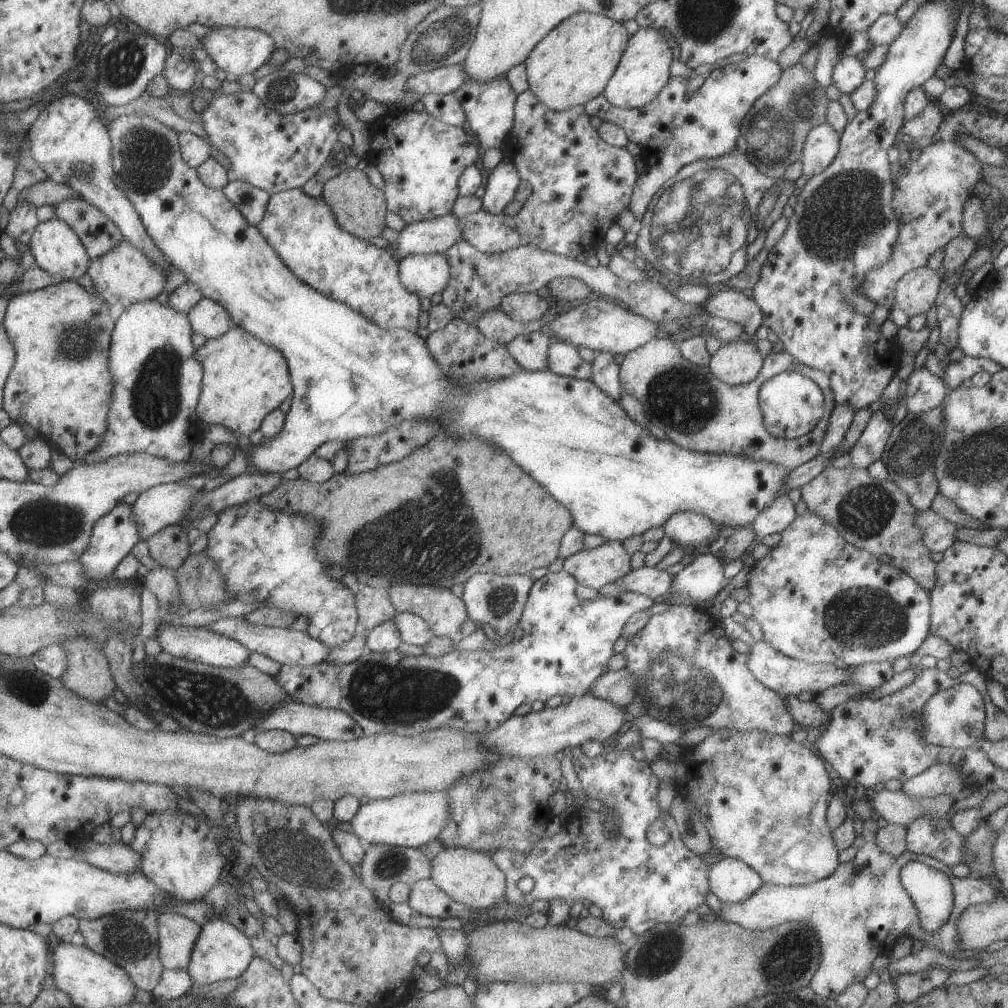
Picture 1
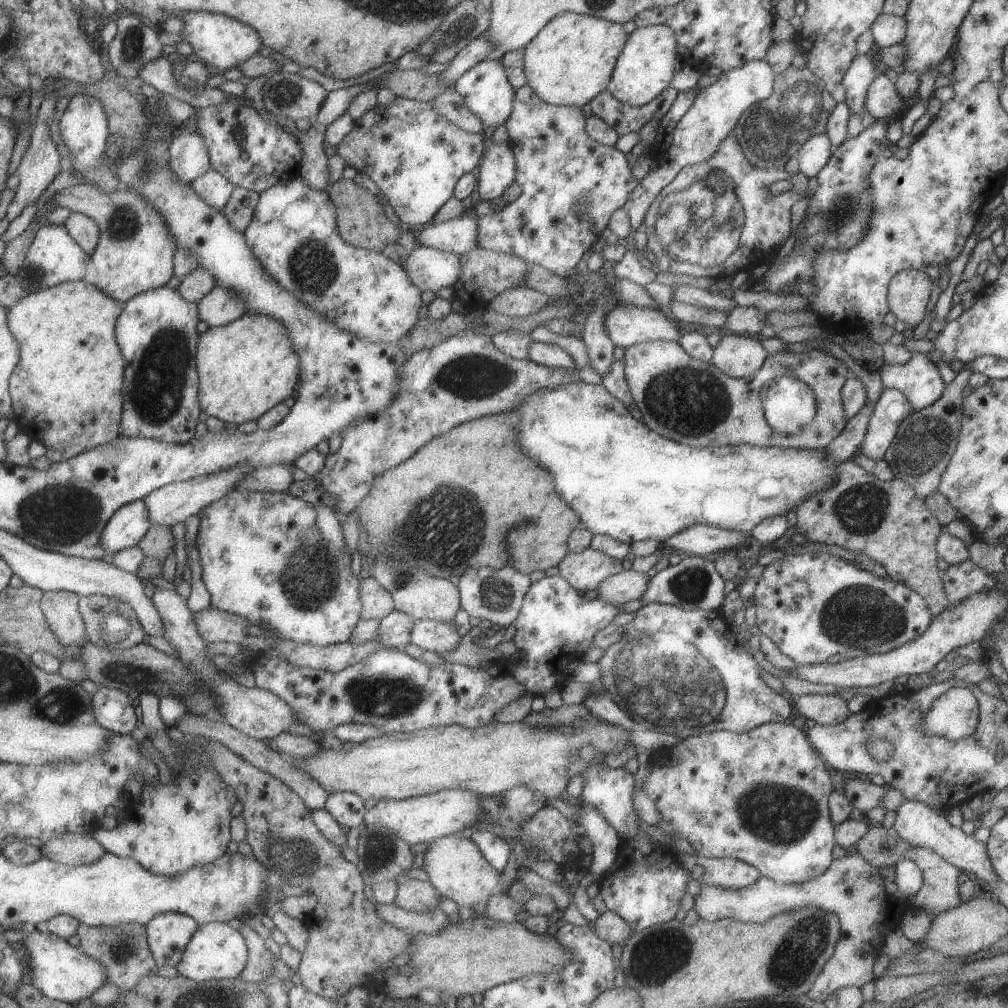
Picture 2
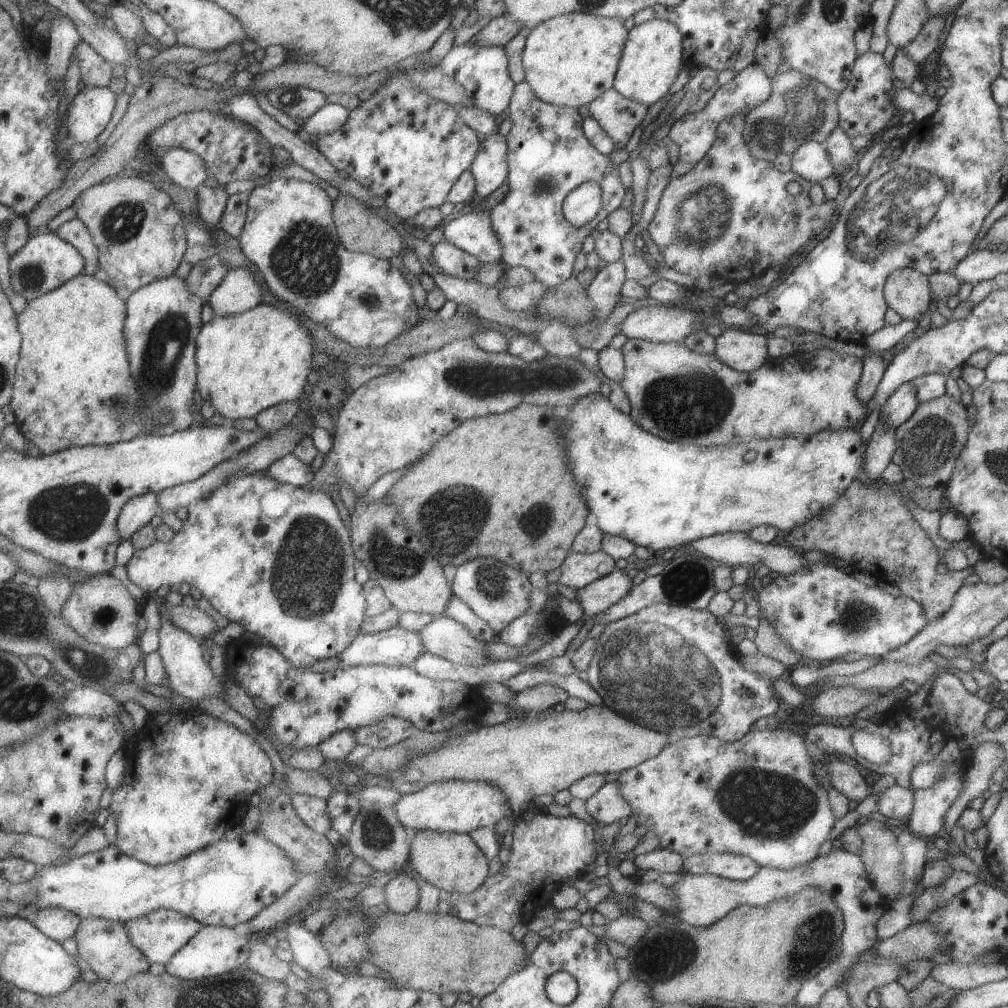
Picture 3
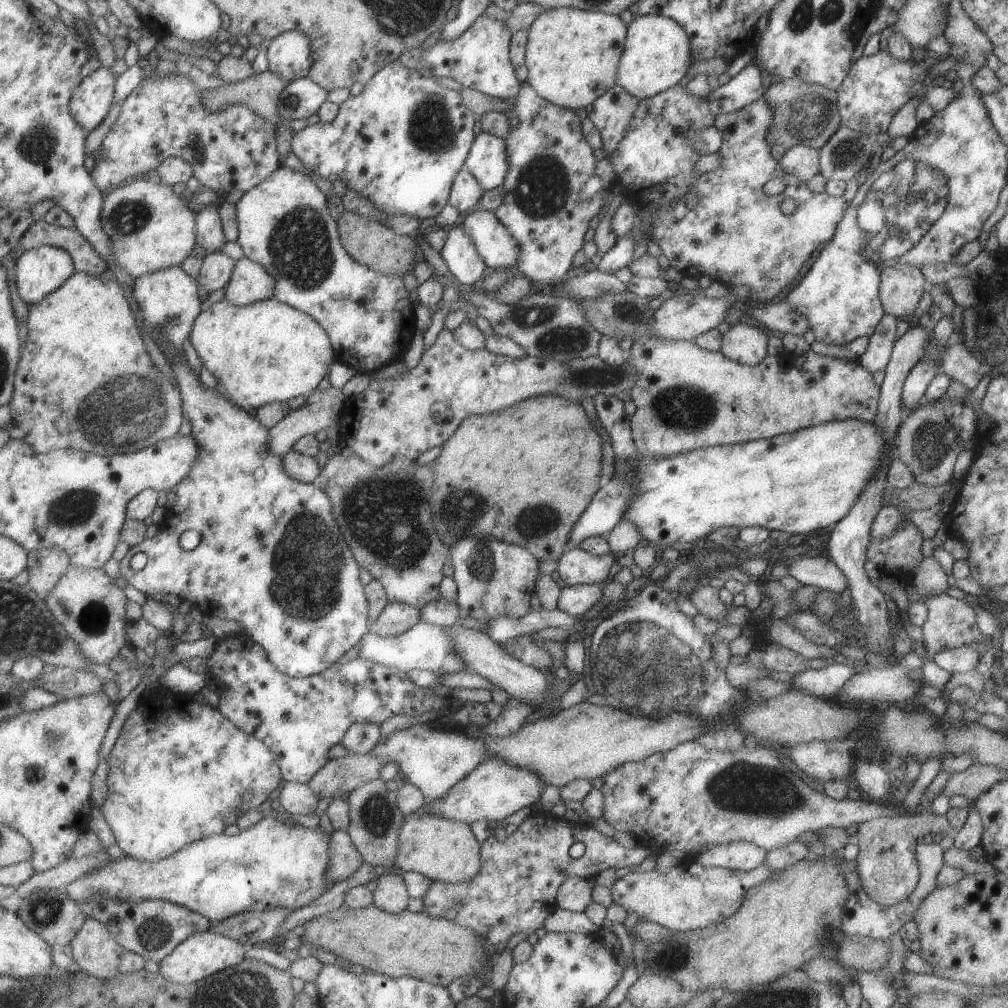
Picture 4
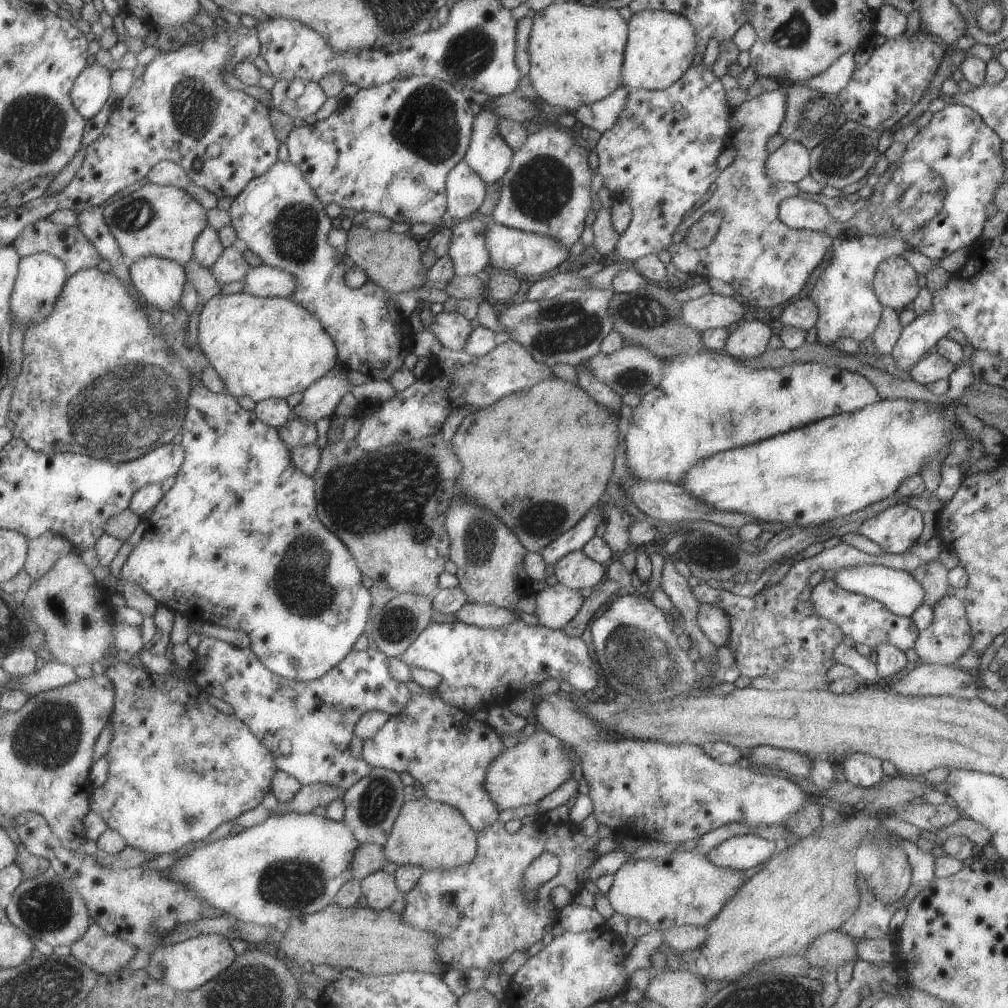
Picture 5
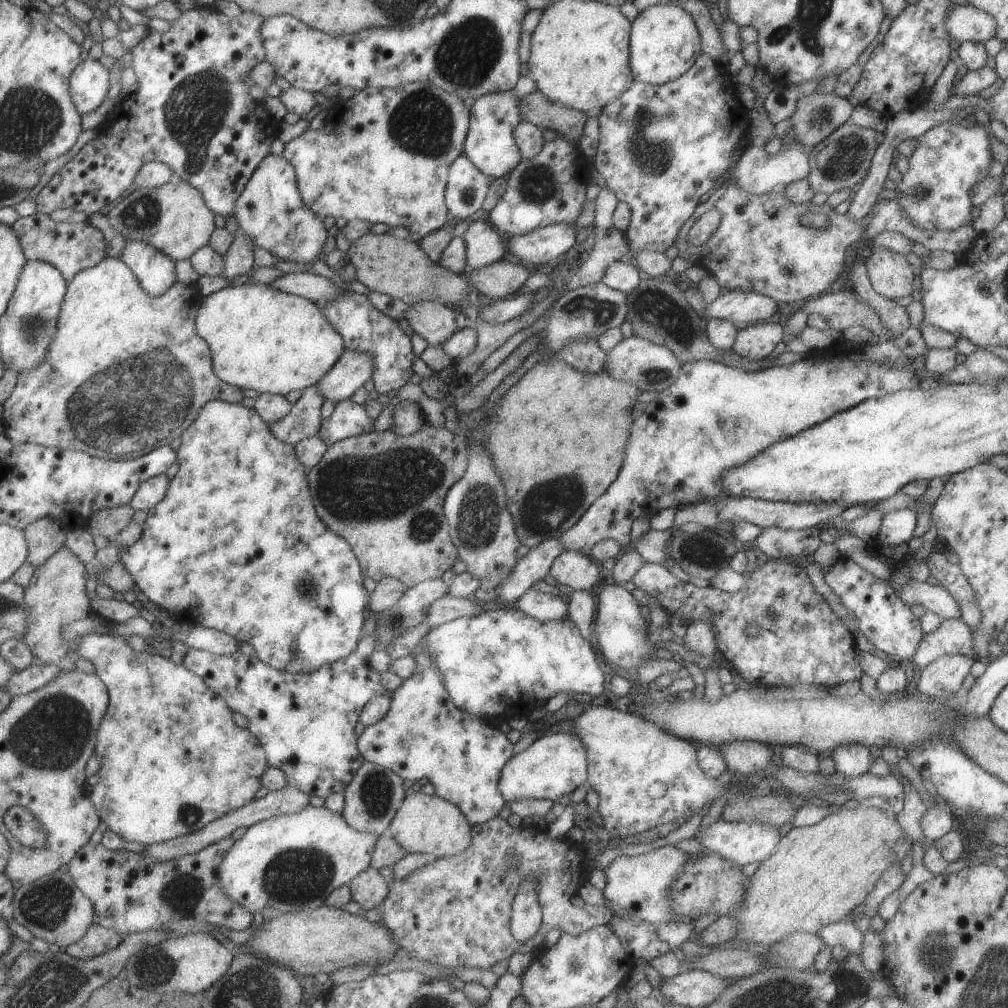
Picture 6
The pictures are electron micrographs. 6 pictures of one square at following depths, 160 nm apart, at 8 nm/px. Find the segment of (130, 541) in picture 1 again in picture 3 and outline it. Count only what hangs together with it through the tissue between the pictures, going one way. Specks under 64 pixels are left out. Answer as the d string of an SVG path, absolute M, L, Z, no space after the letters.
M157 493L134 497L124 508L118 519L119 534L123 540L132 540L136 533L147 526L155 514L162 512Z

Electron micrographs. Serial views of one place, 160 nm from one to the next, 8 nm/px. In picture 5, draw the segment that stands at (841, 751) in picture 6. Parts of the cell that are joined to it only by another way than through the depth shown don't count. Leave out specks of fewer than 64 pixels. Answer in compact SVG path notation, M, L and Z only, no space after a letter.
M855 753L846 756L843 762L843 775L846 781L859 788L871 788L886 779L879 758Z

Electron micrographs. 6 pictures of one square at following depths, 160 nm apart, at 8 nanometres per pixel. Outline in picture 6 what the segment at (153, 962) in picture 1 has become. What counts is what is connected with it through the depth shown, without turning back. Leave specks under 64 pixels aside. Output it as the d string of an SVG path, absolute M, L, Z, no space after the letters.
M93 924L87 934L68 946L65 952L78 959L95 958L117 948L122 940L123 936L116 930Z

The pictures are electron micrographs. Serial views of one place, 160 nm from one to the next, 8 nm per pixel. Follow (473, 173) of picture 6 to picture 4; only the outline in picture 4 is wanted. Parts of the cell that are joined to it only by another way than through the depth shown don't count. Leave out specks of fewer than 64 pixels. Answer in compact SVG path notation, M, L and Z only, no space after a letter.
M461 168L455 176L448 197L448 204L457 208L460 212L469 212L481 199L482 190L471 172L467 168Z

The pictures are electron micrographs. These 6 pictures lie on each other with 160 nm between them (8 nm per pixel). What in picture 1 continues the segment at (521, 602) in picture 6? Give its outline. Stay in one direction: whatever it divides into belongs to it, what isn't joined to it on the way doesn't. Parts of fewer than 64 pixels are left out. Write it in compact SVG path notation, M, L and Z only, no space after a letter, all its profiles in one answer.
M642 566L627 571L616 581L622 592L643 595L653 600L657 596L668 595L672 586L672 576L656 567Z

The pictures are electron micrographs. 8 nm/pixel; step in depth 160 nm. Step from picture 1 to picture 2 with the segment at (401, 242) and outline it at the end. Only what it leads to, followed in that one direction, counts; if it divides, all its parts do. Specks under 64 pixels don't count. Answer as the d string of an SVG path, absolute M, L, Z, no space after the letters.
M461 214L451 220L425 224L412 230L420 246L433 247L457 256L479 247L475 216Z

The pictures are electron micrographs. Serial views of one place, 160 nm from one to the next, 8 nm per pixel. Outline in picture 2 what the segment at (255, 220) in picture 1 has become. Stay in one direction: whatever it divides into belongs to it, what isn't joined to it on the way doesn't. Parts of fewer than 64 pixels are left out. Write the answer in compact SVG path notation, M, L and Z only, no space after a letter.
M236 187L227 206L224 206L221 212L234 224L235 230L245 232L255 216L260 198L261 193L257 191Z

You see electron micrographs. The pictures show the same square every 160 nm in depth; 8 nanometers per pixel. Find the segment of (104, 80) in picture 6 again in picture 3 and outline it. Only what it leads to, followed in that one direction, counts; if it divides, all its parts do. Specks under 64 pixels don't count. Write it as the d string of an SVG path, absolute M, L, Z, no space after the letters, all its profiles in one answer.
M86 86L73 98L66 118L69 136L76 143L93 142L113 118L116 91L112 86Z

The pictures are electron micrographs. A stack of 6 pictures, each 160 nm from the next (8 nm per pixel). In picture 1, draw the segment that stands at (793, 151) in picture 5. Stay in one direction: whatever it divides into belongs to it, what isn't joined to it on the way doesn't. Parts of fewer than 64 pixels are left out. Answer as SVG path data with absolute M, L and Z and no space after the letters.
M826 122L811 127L808 130L804 143L802 144L802 151L798 158L802 164L802 174L812 177L816 174L822 173L839 152L839 137L839 134L833 130L833 127Z

